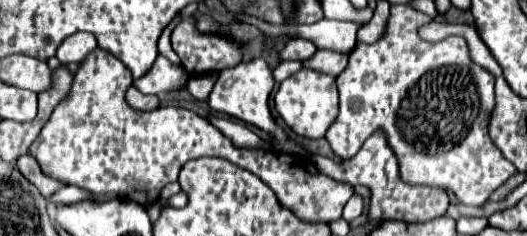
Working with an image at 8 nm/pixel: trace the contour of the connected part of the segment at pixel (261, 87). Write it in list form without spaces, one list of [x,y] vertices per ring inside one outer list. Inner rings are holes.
[[[253,59],[253,61],[243,61],[231,69],[223,69],[219,73],[219,79],[209,95],[209,107],[213,111],[221,111],[227,113],[231,117],[237,117],[249,125],[259,127],[261,131],[273,133],[275,141],[273,147],[279,151],[287,151],[287,153],[303,153],[303,147],[295,145],[293,141],[289,141],[283,133],[281,127],[275,125],[271,111],[269,111],[269,93],[273,91],[275,79],[273,79],[273,69],[263,61],[263,59]]]

